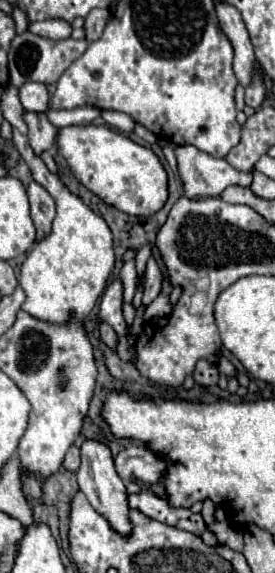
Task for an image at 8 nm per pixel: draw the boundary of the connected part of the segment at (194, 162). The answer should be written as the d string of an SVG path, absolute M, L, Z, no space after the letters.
M176 145L174 155L178 161L178 177L184 197L218 197L224 187L240 183L248 187L252 173L238 173L226 159L212 157L194 145Z

